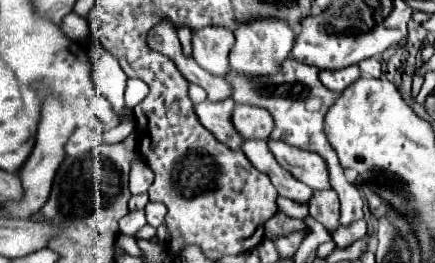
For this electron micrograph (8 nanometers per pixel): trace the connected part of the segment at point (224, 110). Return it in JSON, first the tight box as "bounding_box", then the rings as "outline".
{"bounding_box":[195,99,243,149],"outline":[[[223,99],[223,101],[203,101],[197,103],[195,115],[201,121],[201,125],[213,133],[213,137],[221,143],[225,143],[231,149],[239,149],[239,143],[243,143],[243,137],[231,127],[231,111],[233,111],[233,99]]]}

